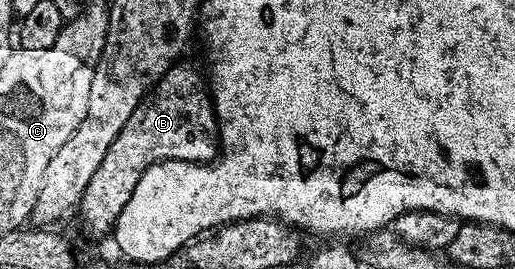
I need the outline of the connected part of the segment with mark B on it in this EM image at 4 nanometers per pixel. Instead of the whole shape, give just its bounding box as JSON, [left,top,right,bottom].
[78,60,221,237]

